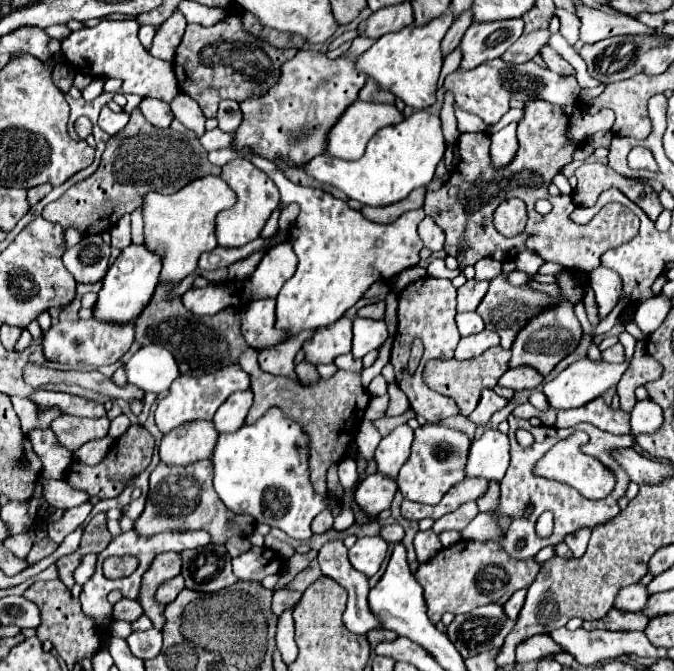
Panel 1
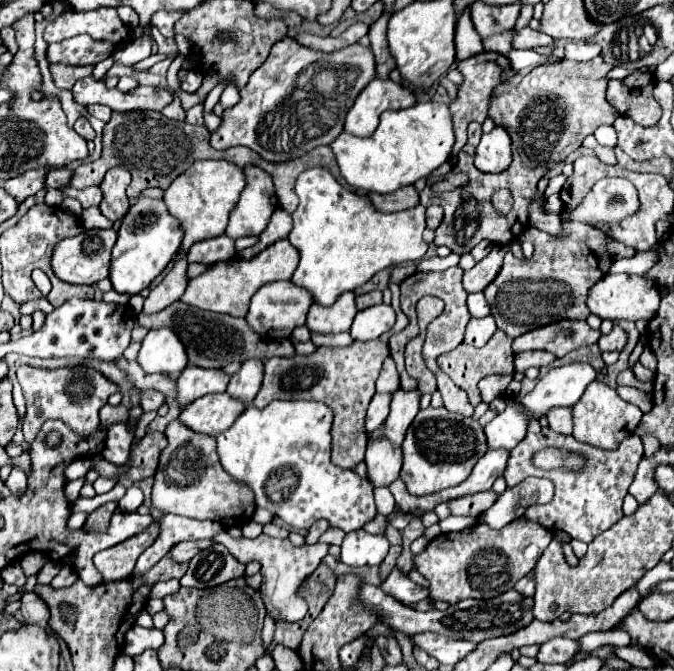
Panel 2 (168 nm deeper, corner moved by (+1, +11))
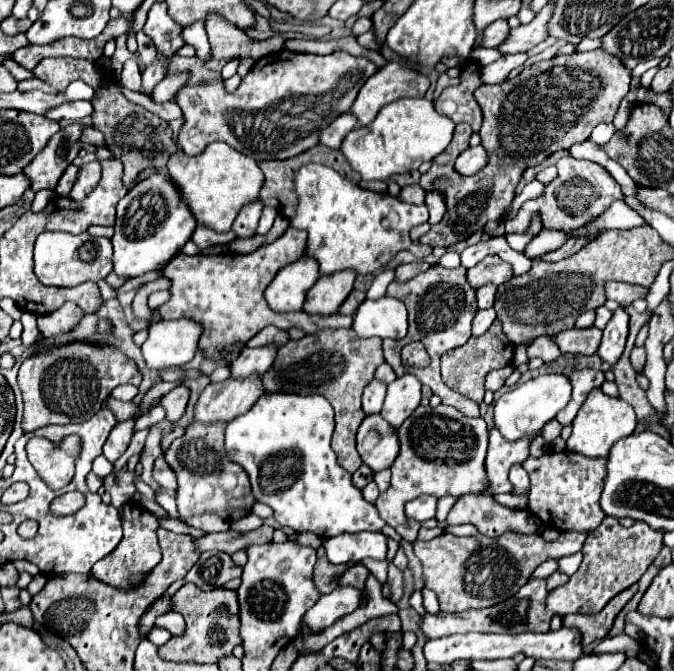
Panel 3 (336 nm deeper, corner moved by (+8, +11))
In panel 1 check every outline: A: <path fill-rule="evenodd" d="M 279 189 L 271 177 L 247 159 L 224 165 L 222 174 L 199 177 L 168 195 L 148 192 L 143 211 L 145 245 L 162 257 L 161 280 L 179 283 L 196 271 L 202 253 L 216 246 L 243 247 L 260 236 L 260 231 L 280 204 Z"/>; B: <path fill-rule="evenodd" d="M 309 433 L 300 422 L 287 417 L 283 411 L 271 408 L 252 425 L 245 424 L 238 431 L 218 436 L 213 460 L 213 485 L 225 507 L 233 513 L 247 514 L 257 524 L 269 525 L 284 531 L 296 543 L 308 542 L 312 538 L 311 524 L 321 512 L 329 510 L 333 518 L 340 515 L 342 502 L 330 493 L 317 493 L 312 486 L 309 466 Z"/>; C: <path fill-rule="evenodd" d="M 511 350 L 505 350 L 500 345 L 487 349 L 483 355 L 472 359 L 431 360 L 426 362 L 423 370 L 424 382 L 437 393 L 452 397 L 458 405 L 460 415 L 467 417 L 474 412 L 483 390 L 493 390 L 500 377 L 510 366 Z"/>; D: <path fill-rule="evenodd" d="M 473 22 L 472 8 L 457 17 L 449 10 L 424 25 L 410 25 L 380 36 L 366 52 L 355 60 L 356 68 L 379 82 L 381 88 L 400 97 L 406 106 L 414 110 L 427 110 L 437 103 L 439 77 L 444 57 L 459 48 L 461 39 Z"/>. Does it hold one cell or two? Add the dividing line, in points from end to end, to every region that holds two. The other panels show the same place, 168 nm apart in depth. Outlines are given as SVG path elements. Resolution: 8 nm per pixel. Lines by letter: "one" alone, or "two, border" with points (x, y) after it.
A: two, border (219, 175), (236, 195), (236, 202), (223, 209), (215, 218), (215, 237), (218, 245)
B: one
C: one
D: two, border (456, 17), (441, 38), (440, 48), (444, 56)

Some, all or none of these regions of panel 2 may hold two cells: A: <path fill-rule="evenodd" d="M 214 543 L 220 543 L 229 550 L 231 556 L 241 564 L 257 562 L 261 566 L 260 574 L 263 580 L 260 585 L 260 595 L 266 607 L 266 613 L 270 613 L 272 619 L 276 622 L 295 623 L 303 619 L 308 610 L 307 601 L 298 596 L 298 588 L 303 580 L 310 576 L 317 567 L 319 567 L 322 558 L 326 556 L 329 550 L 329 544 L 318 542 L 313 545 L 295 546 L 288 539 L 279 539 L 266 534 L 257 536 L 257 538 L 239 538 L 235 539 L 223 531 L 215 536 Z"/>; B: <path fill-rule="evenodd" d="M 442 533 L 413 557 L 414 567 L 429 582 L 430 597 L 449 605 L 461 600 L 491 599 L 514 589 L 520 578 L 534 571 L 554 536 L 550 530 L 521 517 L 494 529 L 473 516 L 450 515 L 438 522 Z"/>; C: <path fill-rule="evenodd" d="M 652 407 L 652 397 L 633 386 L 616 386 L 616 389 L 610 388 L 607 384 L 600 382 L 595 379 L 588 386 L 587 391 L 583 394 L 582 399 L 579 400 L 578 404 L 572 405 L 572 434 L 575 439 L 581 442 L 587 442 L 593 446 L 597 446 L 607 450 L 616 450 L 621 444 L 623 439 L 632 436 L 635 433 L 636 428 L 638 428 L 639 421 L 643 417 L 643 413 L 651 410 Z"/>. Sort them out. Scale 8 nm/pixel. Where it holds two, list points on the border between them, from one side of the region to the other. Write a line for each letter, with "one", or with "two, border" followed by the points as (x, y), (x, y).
A: one
B: two, border (480, 519), (465, 529), (442, 533)
C: two, border (616, 389), (615, 391), (621, 397), (634, 403), (643, 412)

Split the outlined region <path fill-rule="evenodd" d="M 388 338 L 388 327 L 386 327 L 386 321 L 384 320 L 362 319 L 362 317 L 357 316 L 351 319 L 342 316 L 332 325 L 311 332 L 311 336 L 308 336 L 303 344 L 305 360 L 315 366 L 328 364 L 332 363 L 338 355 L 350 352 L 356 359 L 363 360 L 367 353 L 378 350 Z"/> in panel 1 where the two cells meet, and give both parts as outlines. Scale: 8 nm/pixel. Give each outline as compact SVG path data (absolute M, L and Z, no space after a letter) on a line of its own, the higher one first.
M342 316L338 321L311 332L303 344L305 360L312 365L332 363L335 357L351 352L353 319Z
M356 316L353 319L352 356L363 360L367 353L378 350L388 338L386 321L370 318L362 319L362 317Z

